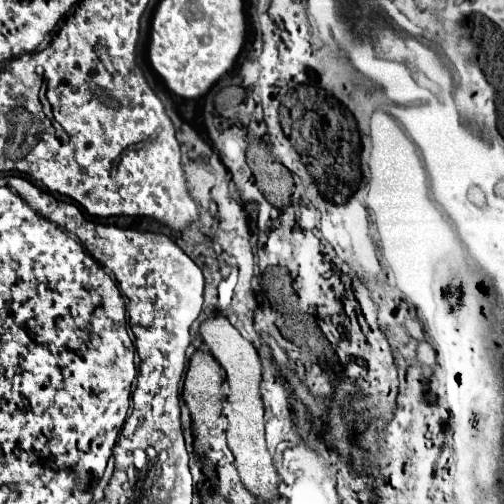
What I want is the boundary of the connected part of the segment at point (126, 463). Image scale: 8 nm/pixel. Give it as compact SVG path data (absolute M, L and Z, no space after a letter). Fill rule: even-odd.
M117 449L117 457L113 455L113 451L111 451L111 455L115 459L115 465L117 463L123 463L123 467L125 467L125 473L129 466L133 464L133 453L135 449Z

